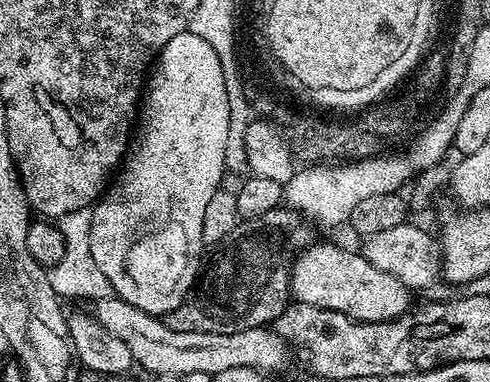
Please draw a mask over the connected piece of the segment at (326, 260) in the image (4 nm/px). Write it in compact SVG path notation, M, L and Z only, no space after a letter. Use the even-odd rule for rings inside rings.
M319 242L307 247L291 264L291 292L294 301L313 304L341 312L359 322L392 322L406 314L412 305L412 291L397 276L381 272L377 264L369 264L362 253Z

